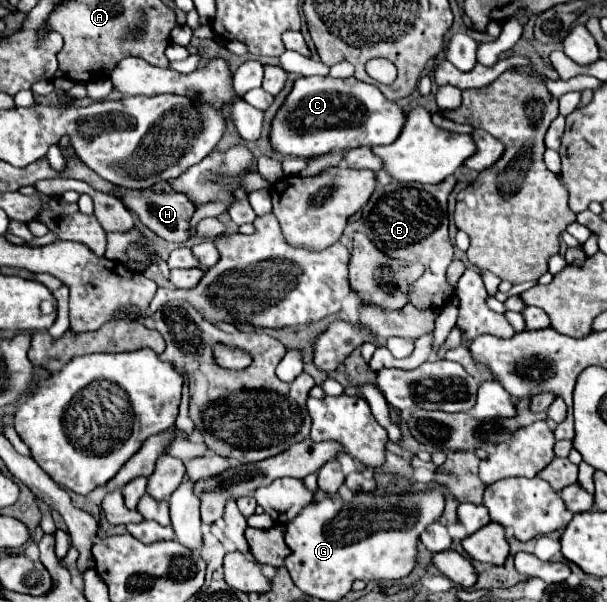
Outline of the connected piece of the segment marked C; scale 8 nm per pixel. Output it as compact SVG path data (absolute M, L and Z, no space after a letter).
M300 77L272 119L270 145L284 157L304 159L326 155L332 149L346 151L362 145L388 145L400 135L404 117L406 113L370 83L354 77Z

